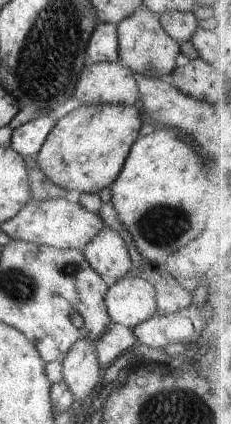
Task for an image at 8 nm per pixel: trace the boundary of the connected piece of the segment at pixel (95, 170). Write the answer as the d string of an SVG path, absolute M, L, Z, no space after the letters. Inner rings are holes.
M83 104L55 122L37 153L37 167L47 175L51 183L67 189L74 196L79 193L99 193L117 179L133 143L139 137L142 125L141 116L135 105Z

